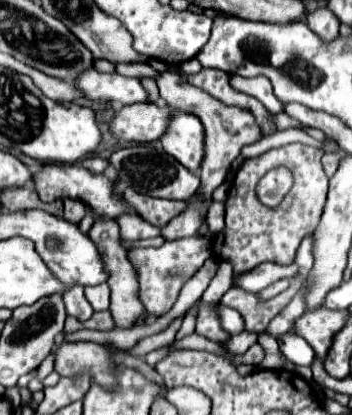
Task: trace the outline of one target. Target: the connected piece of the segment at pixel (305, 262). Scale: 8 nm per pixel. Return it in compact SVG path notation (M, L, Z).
M313 236L305 238L305 242L301 242L299 250L297 250L297 258L295 258L295 264L301 268L301 270L311 270L313 266L313 258L311 258L311 248L313 248Z

